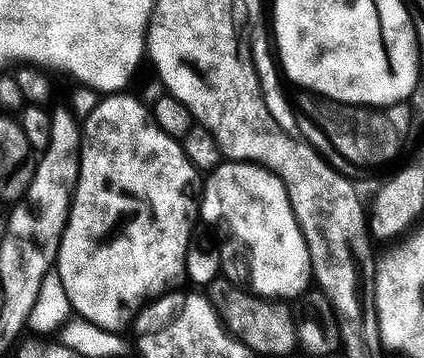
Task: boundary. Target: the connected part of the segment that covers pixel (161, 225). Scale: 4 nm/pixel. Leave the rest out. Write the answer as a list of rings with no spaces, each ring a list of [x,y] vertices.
[[[121,91],[111,95],[104,95],[99,98],[97,105],[90,111],[88,117],[82,121],[82,136],[80,139],[80,170],[76,187],[72,190],[72,206],[68,208],[68,222],[64,228],[64,234],[60,240],[60,250],[56,252],[56,263],[54,270],[61,277],[62,285],[65,287],[66,297],[71,305],[71,312],[79,315],[83,320],[94,323],[103,329],[113,331],[123,330],[123,325],[147,303],[151,297],[167,291],[171,285],[176,285],[185,280],[184,264],[186,263],[186,251],[188,244],[194,240],[192,233],[192,216],[195,218],[198,213],[198,201],[192,192],[198,189],[198,171],[186,159],[177,138],[166,135],[156,126],[152,118],[149,106],[143,105],[136,97],[131,97],[131,92]]]

